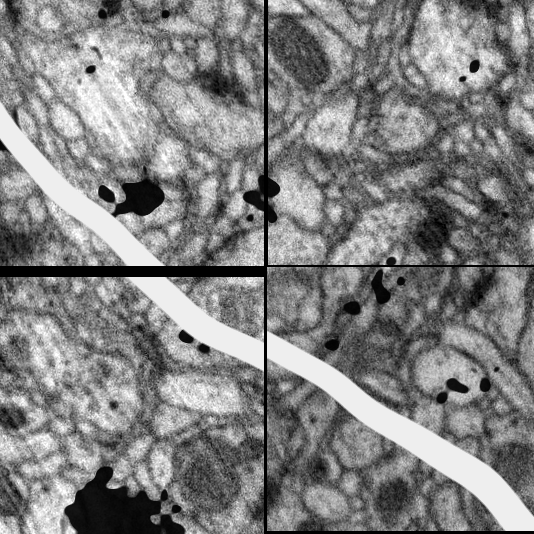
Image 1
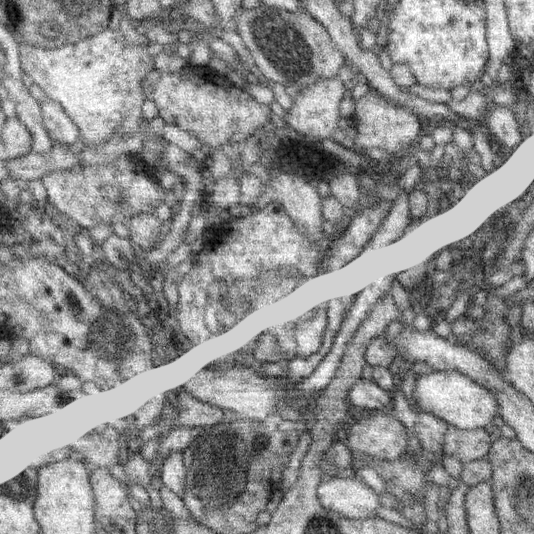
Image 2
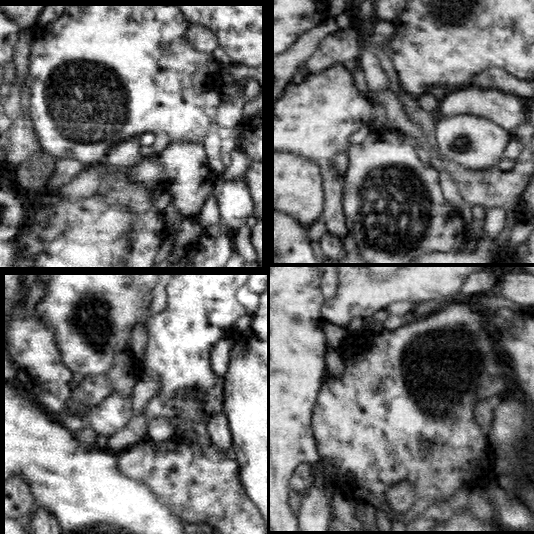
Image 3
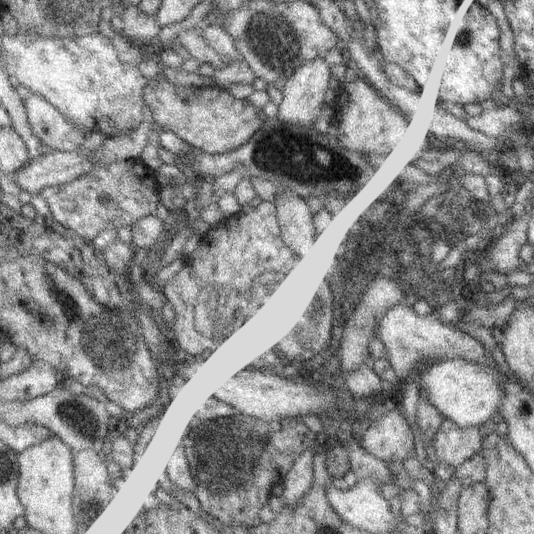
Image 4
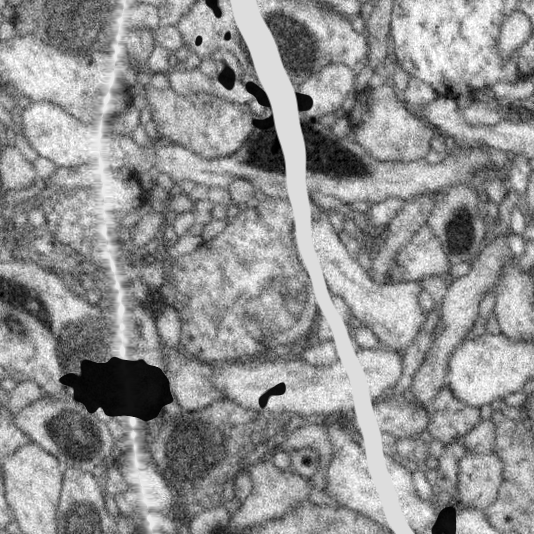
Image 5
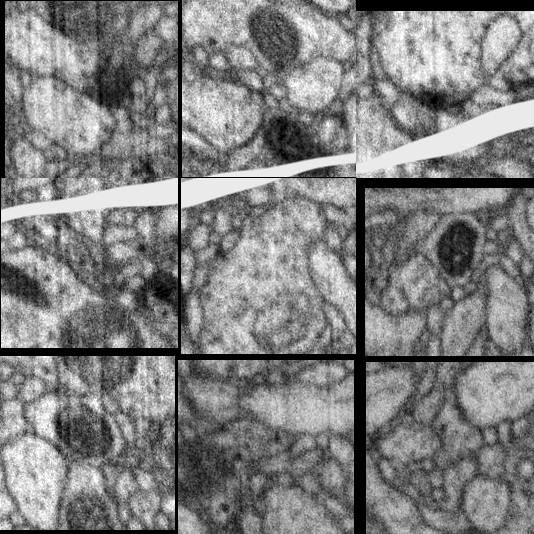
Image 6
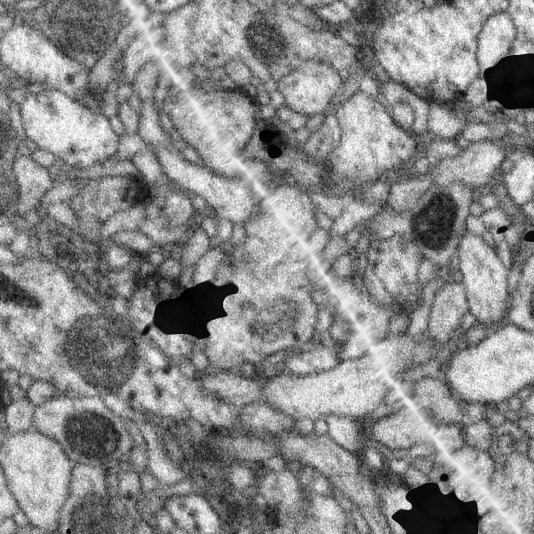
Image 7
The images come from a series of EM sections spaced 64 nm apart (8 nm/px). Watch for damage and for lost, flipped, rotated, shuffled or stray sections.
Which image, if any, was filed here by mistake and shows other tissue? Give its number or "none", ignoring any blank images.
3

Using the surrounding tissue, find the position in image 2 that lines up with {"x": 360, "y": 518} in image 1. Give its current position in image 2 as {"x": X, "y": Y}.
{"x": 378, "y": 512}

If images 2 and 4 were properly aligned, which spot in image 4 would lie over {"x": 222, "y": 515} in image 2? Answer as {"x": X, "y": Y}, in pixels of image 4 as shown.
{"x": 227, "y": 503}

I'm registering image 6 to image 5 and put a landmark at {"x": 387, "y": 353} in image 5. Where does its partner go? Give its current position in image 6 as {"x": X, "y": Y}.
{"x": 392, "y": 378}

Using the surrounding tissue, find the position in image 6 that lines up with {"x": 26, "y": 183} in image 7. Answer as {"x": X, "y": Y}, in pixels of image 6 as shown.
{"x": 24, "y": 172}

